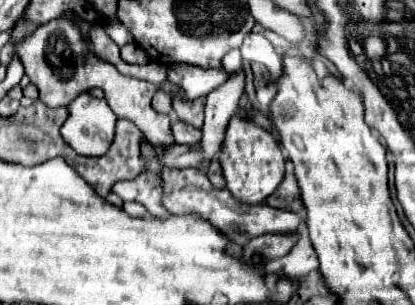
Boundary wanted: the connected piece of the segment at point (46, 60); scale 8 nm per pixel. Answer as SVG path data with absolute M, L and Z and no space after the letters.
M66 17L52 19L52 23L46 23L38 27L20 47L18 55L24 63L24 71L30 77L30 81L38 87L40 99L50 105L50 107L62 107L70 105L72 99L76 99L80 93L86 93L88 89L102 89L104 99L112 107L112 111L122 117L130 119L132 123L138 125L138 129L144 131L148 141L152 145L176 145L172 137L172 127L170 127L170 117L168 115L158 115L150 101L156 93L156 85L148 81L140 81L134 77L122 75L114 65L98 59L88 43L82 39L78 25L68 21Z

